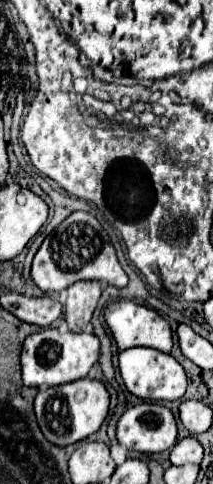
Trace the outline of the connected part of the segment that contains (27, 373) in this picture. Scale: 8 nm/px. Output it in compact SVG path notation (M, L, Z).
M54 327L42 329L26 337L22 347L22 381L28 387L56 387L68 381L82 379L98 363L100 341L94 333L60 333Z

